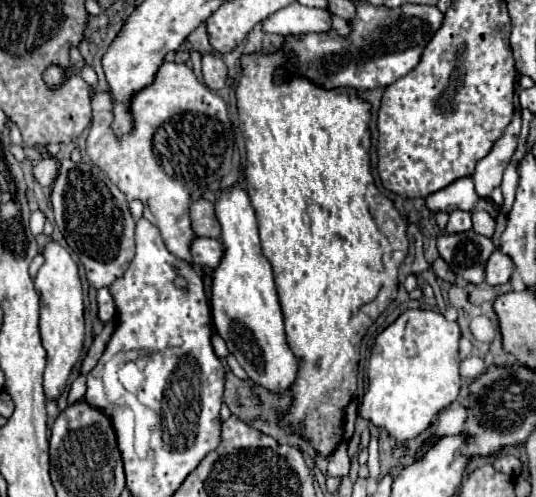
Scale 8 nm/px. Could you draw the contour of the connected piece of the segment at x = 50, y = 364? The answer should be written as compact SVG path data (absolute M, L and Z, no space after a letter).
M47 243L43 249L45 263L39 269L35 277L35 291L41 297L41 319L39 319L39 331L41 341L47 351L47 367L43 377L43 389L47 401L57 401L63 393L67 379L71 375L71 369L81 357L83 341L85 341L85 305L83 305L83 285L79 279L77 263L71 259L65 247L59 243Z

